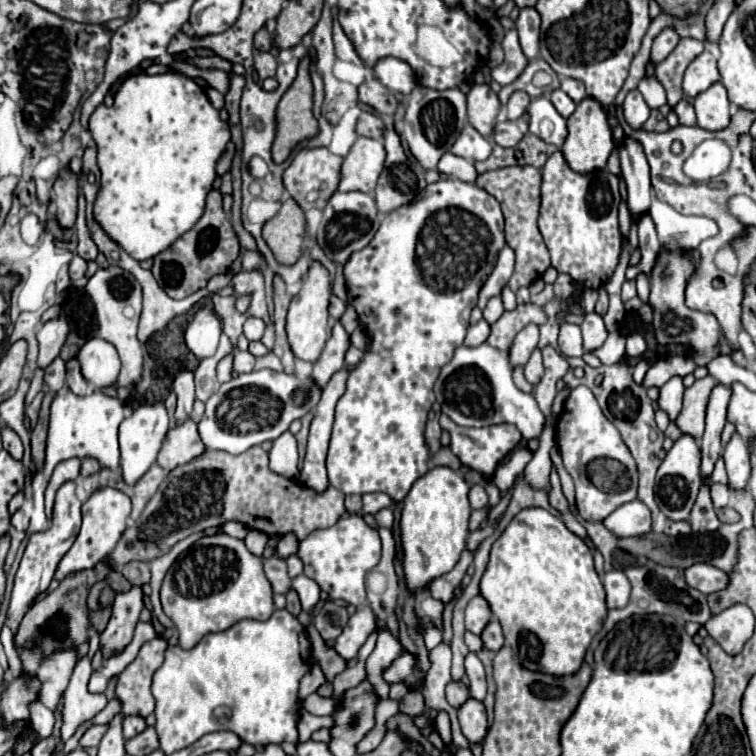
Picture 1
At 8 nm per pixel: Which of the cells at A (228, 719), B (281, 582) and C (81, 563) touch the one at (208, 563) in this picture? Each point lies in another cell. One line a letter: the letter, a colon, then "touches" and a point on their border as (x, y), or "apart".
A: touches (226, 629)
B: touches (266, 577)
C: apart

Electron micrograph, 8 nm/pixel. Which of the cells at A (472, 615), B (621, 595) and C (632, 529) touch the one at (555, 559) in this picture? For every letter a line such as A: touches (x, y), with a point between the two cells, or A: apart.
A: touches (487, 603)
B: touches (604, 593)
C: apart

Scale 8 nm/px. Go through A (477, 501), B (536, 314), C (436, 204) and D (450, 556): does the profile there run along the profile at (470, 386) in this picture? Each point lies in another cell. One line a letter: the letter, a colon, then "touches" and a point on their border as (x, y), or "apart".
A: apart
B: touches (495, 347)
C: touches (440, 371)
D: apart

